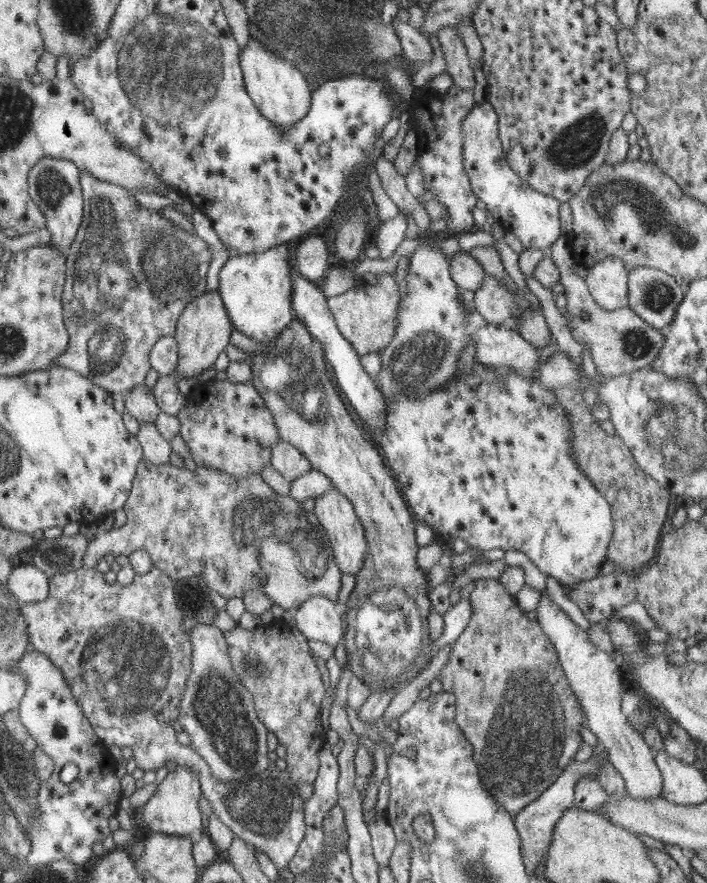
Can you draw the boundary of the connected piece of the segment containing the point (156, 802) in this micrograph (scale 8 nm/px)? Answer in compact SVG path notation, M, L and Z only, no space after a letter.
M177 766L174 772L168 773L160 782L155 794L144 804L144 822L152 833L167 835L191 836L197 841L202 836L202 818L199 810L199 800L203 796L200 781L192 769Z

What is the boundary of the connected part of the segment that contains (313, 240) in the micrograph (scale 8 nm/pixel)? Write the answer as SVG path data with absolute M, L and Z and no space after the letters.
M318 233L308 234L296 243L296 259L293 260L296 272L304 279L319 283L324 279L330 265L328 253L330 248Z

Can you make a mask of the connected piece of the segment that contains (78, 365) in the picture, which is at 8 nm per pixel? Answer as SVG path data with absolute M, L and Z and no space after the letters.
M81 171L79 174L83 191L83 221L79 226L79 232L76 240L72 241L71 248L67 255L67 282L63 289L63 318L66 320L66 328L70 336L70 345L58 358L53 361L50 367L66 367L70 370L79 371L80 374L91 378L98 386L111 390L112 394L118 397L124 397L130 393L135 386L148 382L148 370L152 370L151 350L156 343L164 336L175 337L175 331L178 329L179 317L183 311L192 302L198 298L208 294L208 272L210 272L210 264L212 264L212 250L208 248L208 244L196 233L189 233L171 220L163 217L163 214L153 212L144 207L144 202L140 202L140 198L136 198L136 193L126 190L124 186L117 185L113 182L106 182L103 179L96 178L95 175L88 171Z

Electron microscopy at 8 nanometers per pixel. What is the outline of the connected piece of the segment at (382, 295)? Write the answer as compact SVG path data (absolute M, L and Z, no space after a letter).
M380 274L377 276L377 284L369 285L361 280L359 288L354 288L334 297L327 298L327 307L335 317L339 331L344 338L352 344L359 355L371 352L381 352L391 345L395 338L395 329L398 326L396 319L399 318L399 284L395 280L394 274Z

